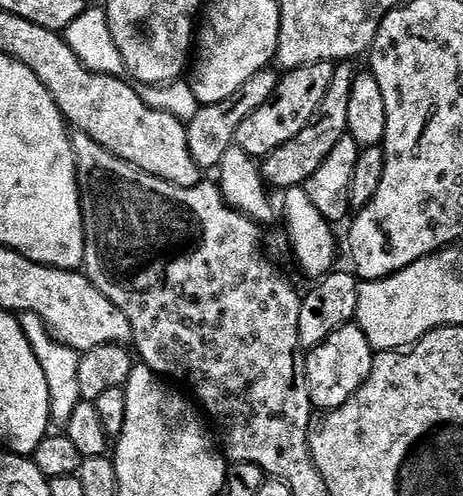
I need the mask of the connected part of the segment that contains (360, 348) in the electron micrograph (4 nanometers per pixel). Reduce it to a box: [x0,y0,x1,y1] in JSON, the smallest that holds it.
[307,322,374,410]

